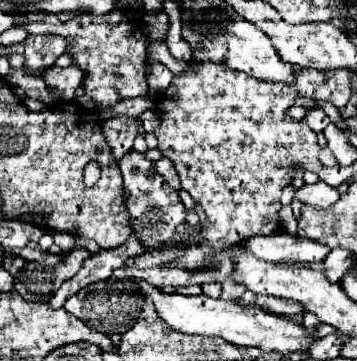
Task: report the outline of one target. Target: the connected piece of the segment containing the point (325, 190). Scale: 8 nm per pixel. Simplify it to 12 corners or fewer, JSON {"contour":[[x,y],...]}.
{"contour":[[318,180],[304,184],[294,198],[328,208],[340,198],[336,188]]}

